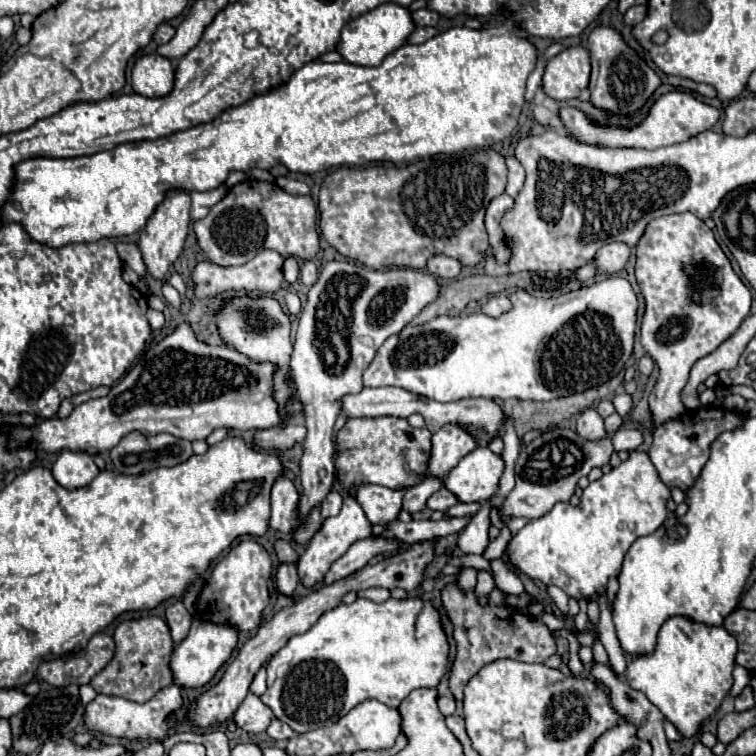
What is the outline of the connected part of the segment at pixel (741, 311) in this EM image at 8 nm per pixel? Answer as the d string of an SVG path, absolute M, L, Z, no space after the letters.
M691 212L651 220L635 248L635 276L647 302L641 324L641 344L661 370L649 394L651 420L659 426L669 420L679 420L685 414L687 408L679 392L689 378L691 366L735 334L749 316L753 298L749 288L733 272L713 230Z

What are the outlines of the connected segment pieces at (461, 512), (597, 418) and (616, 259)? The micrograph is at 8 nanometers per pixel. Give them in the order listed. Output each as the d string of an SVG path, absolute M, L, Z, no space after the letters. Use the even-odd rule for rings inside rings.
M455 504L455 506L451 506L449 510L447 510L447 514L449 516L467 516L467 514L475 514L477 510L479 510L481 506L479 504Z
M587 408L579 418L577 418L577 434L585 440L599 440L605 438L605 426L603 418L595 408Z
M611 242L597 252L595 262L601 274L615 274L625 268L625 264L629 262L629 256L631 256L631 248L627 244Z

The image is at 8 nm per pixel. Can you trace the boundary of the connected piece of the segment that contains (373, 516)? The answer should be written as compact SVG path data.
M359 484L355 492L367 518L373 524L381 524L381 522L393 522L397 518L405 488L393 490L375 484Z

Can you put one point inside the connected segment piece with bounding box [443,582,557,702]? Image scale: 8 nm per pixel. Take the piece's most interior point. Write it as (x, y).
(484, 634)

